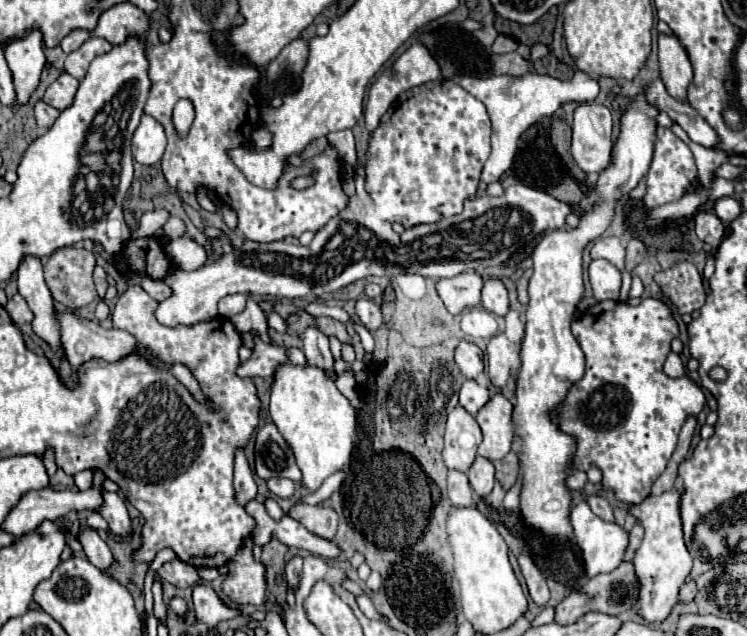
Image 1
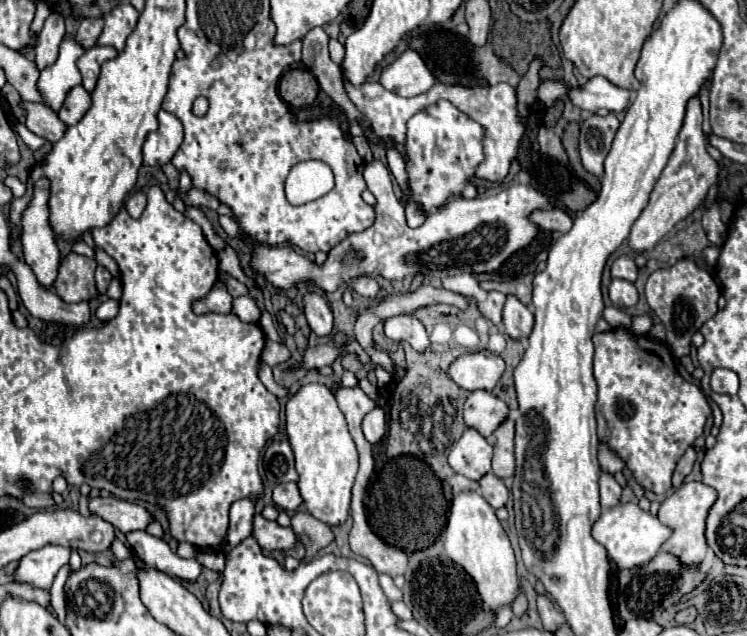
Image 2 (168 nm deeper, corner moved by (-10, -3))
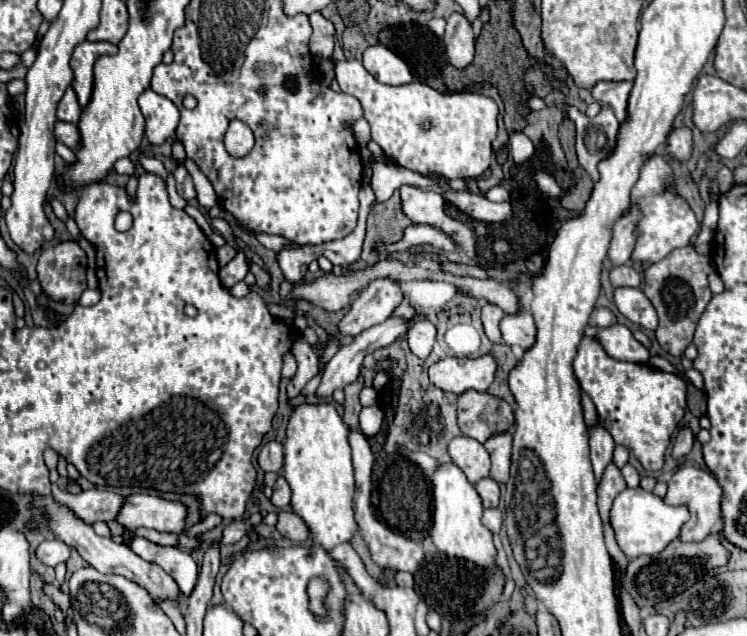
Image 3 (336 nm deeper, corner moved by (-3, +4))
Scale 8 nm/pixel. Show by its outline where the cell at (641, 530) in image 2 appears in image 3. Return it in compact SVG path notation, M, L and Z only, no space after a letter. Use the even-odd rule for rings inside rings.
M641 488L623 490L615 498L613 508L609 512L609 522L615 532L615 540L627 558L659 554L671 540L679 536L679 530L687 518L689 518L689 512L685 506L669 506L661 498Z

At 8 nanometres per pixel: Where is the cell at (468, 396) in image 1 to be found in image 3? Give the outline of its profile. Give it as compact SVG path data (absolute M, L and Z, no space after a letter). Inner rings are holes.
M463 392L457 404L457 422L465 436L485 442L489 436L513 426L511 406L489 392Z

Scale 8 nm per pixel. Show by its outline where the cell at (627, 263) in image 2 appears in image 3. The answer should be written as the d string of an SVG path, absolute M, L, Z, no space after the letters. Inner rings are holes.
M623 264L623 266L617 266L617 268L611 268L611 284L615 288L619 286L639 286L641 278L639 274L635 272L635 268L631 268L629 264Z

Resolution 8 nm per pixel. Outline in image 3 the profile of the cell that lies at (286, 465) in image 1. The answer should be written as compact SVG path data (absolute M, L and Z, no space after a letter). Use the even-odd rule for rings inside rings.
M277 440L267 442L259 452L259 466L263 472L279 472L283 468L283 444Z

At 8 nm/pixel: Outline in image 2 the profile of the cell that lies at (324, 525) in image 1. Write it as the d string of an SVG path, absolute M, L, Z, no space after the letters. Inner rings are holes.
M300 511L292 517L292 531L296 533L296 539L300 539L302 545L306 547L306 557L302 561L314 559L314 555L320 549L334 541L332 529L326 523L312 519L312 515L308 515L306 511Z

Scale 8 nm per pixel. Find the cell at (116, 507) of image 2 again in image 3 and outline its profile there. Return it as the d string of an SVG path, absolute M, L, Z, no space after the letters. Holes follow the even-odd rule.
M131 494L125 496L125 508L117 514L117 522L133 532L139 526L161 530L161 532L183 532L185 506L179 502L169 502L157 496Z

